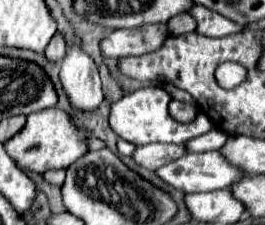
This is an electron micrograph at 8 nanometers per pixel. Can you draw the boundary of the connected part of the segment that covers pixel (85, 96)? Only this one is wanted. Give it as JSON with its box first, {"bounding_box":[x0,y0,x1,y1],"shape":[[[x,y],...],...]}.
{"bounding_box":[60,45,104,111],"shape":[[[72,45],[68,49],[62,61],[60,79],[74,107],[92,111],[104,101],[98,65],[80,45]]]}

